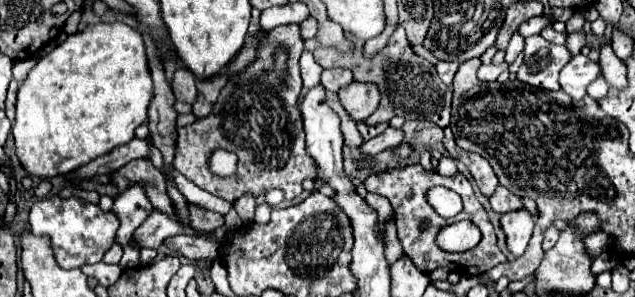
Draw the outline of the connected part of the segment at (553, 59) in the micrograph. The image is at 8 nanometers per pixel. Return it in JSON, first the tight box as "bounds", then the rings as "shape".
{"bounds":[516,34,570,90],"shape":[[[540,34],[526,38],[524,62],[516,78],[524,84],[544,90],[560,90],[558,74],[568,64],[570,52],[566,46],[556,46],[546,42]]]}

